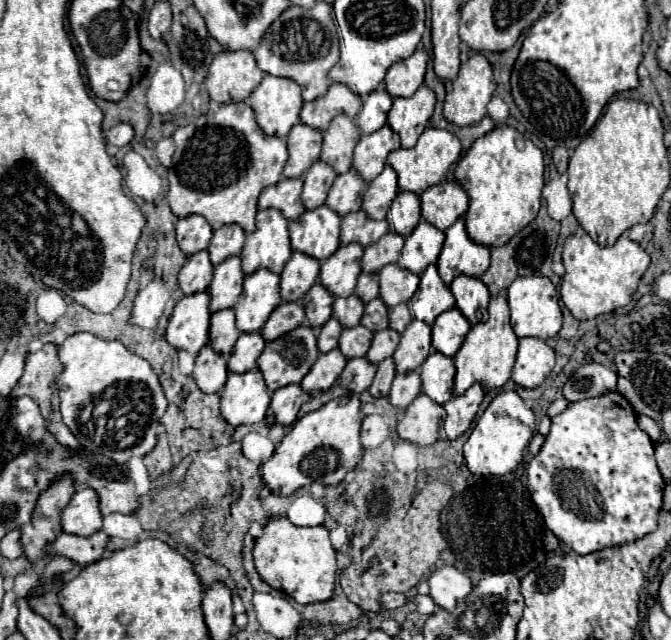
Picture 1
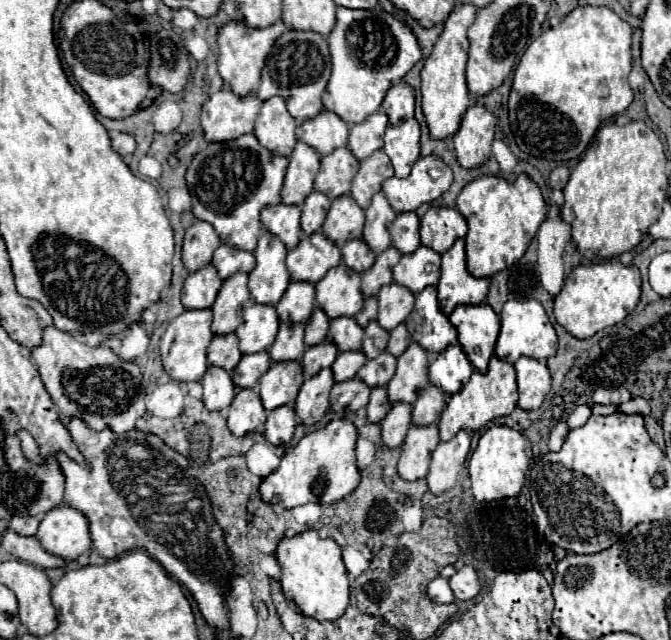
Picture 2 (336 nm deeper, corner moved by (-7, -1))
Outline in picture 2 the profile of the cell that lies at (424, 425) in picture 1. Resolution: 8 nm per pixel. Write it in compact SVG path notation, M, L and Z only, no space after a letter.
M431 424L431 426L411 426L401 448L401 458L399 458L399 476L405 478L405 480L419 480L419 478L425 478L427 472L429 472L429 462L431 462L431 454L435 450L435 446L439 444L439 428L437 424Z

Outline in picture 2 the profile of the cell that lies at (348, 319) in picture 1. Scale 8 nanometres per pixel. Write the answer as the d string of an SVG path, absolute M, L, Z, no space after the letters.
M339 316L331 320L327 340L333 342L341 352L345 350L361 350L363 328L351 316Z

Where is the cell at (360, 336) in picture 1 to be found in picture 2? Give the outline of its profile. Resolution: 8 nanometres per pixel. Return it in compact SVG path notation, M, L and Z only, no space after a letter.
M361 350L339 352L337 360L335 360L333 366L331 366L333 376L335 376L335 382L343 382L343 380L353 378L365 362L367 362L367 356L365 356Z

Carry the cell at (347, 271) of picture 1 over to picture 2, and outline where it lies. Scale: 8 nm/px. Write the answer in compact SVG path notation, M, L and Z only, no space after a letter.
M343 262L331 268L323 280L315 284L317 304L329 316L355 316L363 308L361 274Z

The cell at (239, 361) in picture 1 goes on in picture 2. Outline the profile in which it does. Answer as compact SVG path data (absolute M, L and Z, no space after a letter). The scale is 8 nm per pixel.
M267 352L245 354L239 360L237 368L231 372L231 378L237 388L253 388L257 380L269 370L269 366L271 366L271 358Z

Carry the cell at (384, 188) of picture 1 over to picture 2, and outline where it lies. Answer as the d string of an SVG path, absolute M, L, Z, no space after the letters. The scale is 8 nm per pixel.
M377 192L371 200L371 206L365 210L367 220L365 220L365 230L363 230L363 240L367 246L375 252L381 254L383 250L389 248L389 224L395 220L395 210L389 206L387 196L383 192Z

